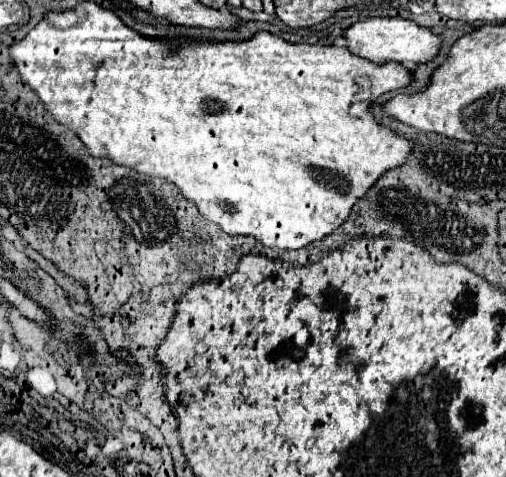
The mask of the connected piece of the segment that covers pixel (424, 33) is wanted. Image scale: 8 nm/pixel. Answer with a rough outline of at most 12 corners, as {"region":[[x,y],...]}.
{"region":[[369,17],[345,35],[373,63],[429,63],[441,37],[399,17]]}

